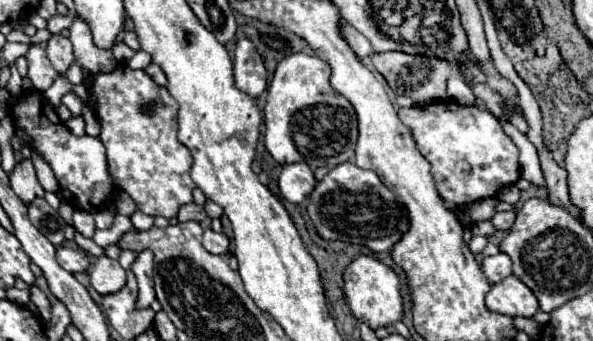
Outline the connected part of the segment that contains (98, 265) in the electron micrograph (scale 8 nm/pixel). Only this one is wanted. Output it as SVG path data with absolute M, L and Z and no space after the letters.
M99 257L89 269L89 281L93 289L101 295L117 293L125 285L125 271L119 261L109 257Z

